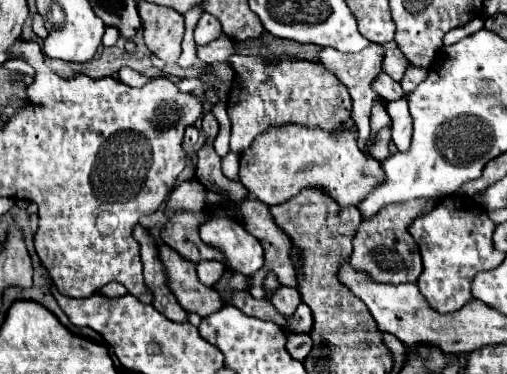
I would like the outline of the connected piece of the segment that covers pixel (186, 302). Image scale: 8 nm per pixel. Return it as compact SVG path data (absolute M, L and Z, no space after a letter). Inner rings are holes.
M165 244L159 246L159 258L167 274L167 286L185 312L193 312L205 318L225 306L221 304L221 296L217 296L215 288L199 282L193 262L189 264L189 260L183 260L175 250Z

